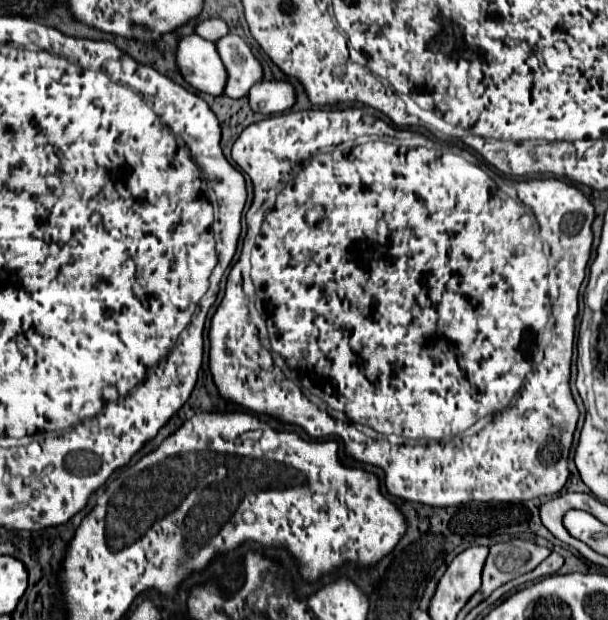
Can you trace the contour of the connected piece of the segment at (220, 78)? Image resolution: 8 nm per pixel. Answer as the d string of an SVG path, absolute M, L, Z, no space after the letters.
M197 34L185 36L177 46L177 66L183 78L199 92L223 96L227 70L219 60L217 46Z

